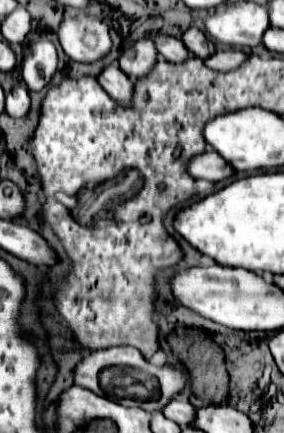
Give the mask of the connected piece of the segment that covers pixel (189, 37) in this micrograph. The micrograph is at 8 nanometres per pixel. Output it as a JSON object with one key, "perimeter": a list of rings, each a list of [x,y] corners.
{"perimeter":[[[189,27],[189,29],[181,35],[181,41],[185,43],[185,47],[187,47],[193,55],[197,55],[197,57],[201,57],[201,59],[213,55],[213,51],[215,51],[213,41],[209,41],[207,35],[205,35],[203,31],[195,29],[195,27]]]}

